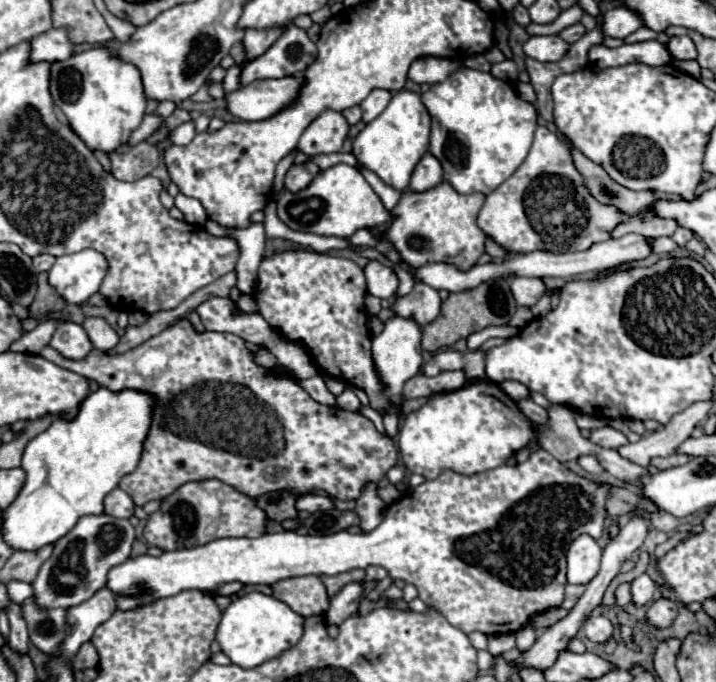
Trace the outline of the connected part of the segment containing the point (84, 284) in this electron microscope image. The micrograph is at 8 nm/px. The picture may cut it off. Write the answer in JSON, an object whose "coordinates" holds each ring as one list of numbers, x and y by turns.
{"coordinates":[[97,250,59,256,49,270,49,284,67,304,83,304,93,296,107,272,107,262]]}

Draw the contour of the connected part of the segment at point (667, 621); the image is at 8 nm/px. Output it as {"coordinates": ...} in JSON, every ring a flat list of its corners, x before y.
{"coordinates":[[657,598,647,610,647,624,651,624,653,628,669,628,677,616,677,610,679,610,677,602]]}

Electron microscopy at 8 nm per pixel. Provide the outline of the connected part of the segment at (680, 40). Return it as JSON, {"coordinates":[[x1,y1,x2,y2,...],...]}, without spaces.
{"coordinates":[[673,36,667,42,667,50,675,60,697,60,697,48,689,36]]}

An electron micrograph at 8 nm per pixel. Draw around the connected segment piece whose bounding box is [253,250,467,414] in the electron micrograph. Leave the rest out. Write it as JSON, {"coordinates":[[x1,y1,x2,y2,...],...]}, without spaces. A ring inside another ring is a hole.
{"coordinates":[[289,250,261,262,253,300,257,302,257,312,273,324,281,336,305,346,317,364,319,374,365,390,369,406,379,414,399,414,401,402,405,400,425,398,435,392,449,392,465,386,467,378,461,370,441,372,435,378,417,374,405,382,401,400,391,400,385,394,385,384,377,374,371,356,373,336,369,330,369,312,363,306,365,294,365,274,353,260,315,250]]}

